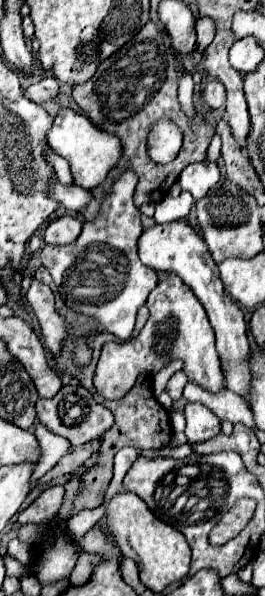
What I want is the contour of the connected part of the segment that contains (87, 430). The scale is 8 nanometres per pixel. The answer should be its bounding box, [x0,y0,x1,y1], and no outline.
[36,384,114,446]

